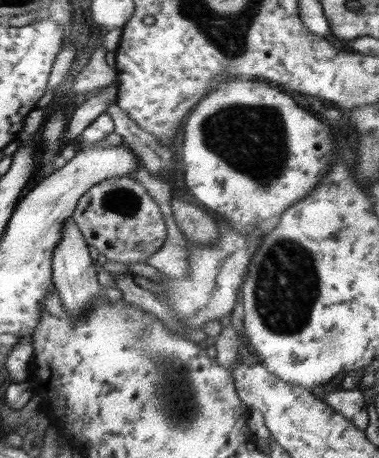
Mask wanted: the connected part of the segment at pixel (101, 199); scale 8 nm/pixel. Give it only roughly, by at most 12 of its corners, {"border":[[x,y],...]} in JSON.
{"border":[[133,177],[90,186],[71,217],[88,246],[125,265],[166,240]]}

